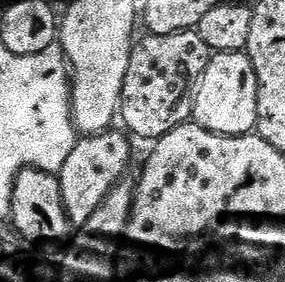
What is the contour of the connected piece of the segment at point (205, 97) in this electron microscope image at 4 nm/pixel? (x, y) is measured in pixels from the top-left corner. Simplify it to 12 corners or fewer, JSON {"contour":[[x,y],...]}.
{"contour":[[247,53],[213,56],[196,85],[195,125],[255,131],[258,80]]}

